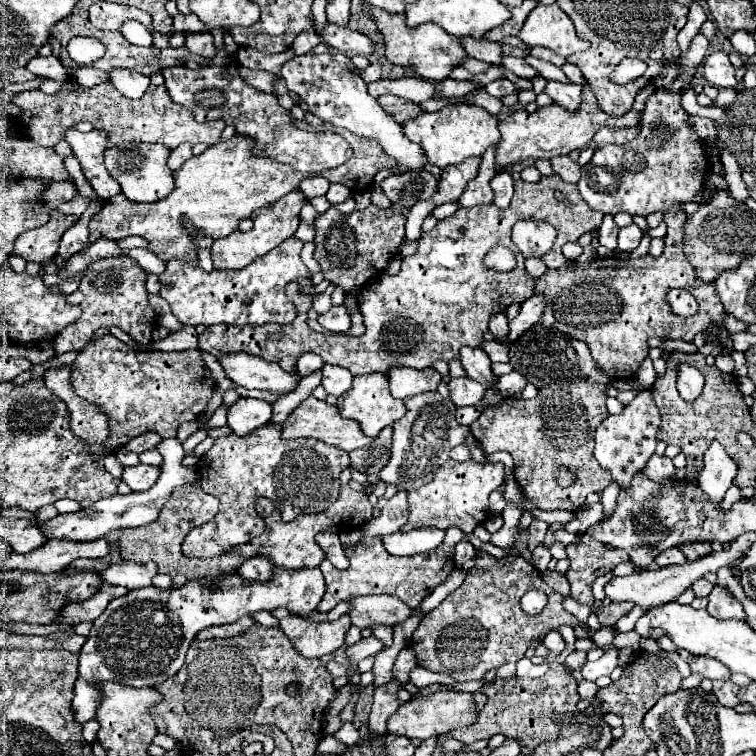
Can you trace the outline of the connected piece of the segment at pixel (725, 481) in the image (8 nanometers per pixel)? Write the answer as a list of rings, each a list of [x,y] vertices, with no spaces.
[[[714,441],[704,455],[704,467],[700,471],[698,485],[708,495],[708,499],[714,505],[718,505],[724,499],[724,493],[728,491],[728,487],[732,485],[736,471],[738,471],[738,465],[724,451],[724,447],[718,441]]]

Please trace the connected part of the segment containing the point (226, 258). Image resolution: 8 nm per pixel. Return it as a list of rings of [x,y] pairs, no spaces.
[[[298,189],[288,193],[286,197],[282,197],[282,201],[276,201],[272,207],[268,209],[260,209],[254,213],[254,227],[250,231],[234,231],[228,237],[216,239],[212,245],[212,261],[216,269],[244,269],[246,265],[250,265],[254,259],[270,253],[272,249],[276,249],[284,239],[292,237],[294,231],[298,229],[300,223],[300,209],[308,203],[306,195]]]

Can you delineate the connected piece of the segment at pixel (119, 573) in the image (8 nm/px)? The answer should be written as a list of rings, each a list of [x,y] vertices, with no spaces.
[[[122,561],[116,565],[110,565],[106,571],[100,573],[100,577],[110,585],[122,585],[126,589],[140,589],[150,587],[152,579],[158,575],[156,565],[150,563],[134,563],[134,561]]]

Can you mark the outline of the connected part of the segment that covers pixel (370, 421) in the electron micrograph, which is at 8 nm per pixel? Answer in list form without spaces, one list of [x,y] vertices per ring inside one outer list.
[[[366,373],[366,375],[356,375],[352,381],[352,387],[338,397],[338,409],[344,417],[350,417],[362,425],[362,431],[368,437],[376,437],[386,425],[394,425],[404,413],[404,401],[394,399],[390,395],[390,385],[388,385],[388,375],[386,373]]]

